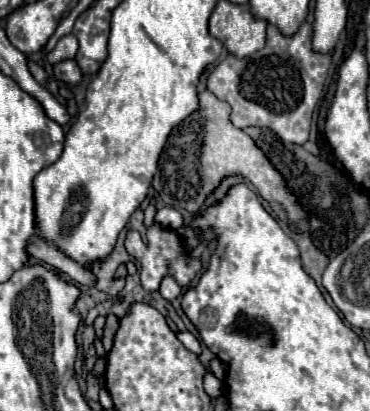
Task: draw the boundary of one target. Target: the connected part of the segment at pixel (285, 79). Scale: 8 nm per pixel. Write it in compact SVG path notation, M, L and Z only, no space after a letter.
M304 21L294 35L282 35L276 25L268 25L268 37L266 37L264 49L260 49L254 55L244 57L244 59L228 53L208 75L206 85L208 85L208 91L212 91L218 99L230 103L230 107L232 107L230 121L234 127L238 127L238 129L244 129L250 125L268 127L282 141L304 145L308 141L310 119L312 119L314 107L316 107L318 99L322 97L322 89L324 89L324 81L326 81L330 63L332 63L332 53L320 55L320 53L312 51L312 25L310 23Z

